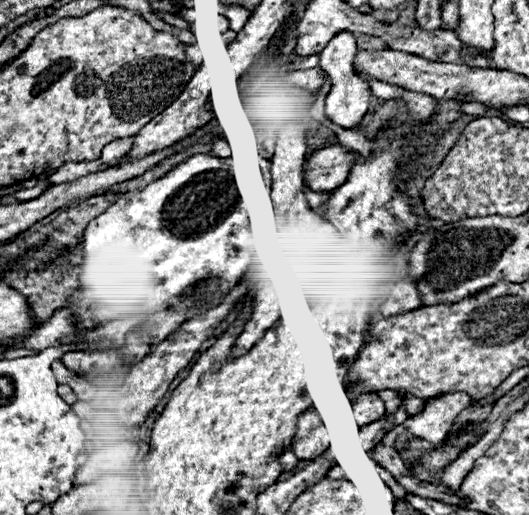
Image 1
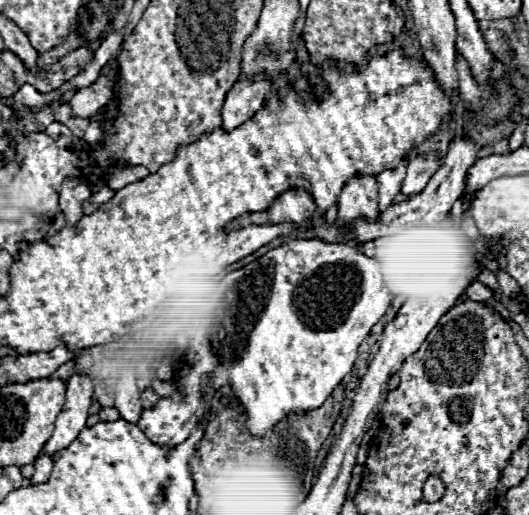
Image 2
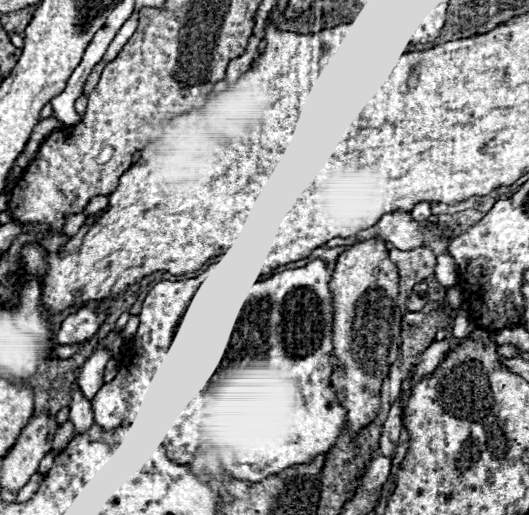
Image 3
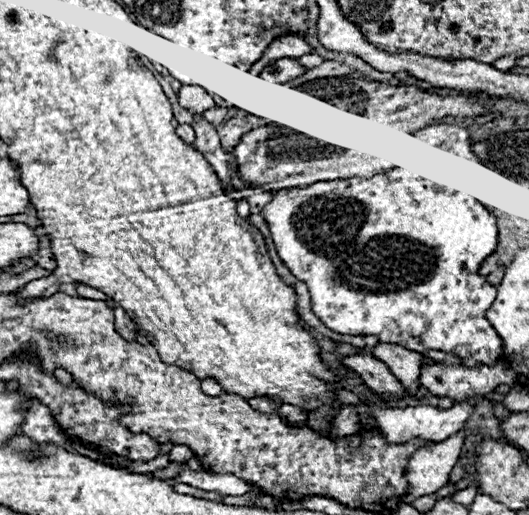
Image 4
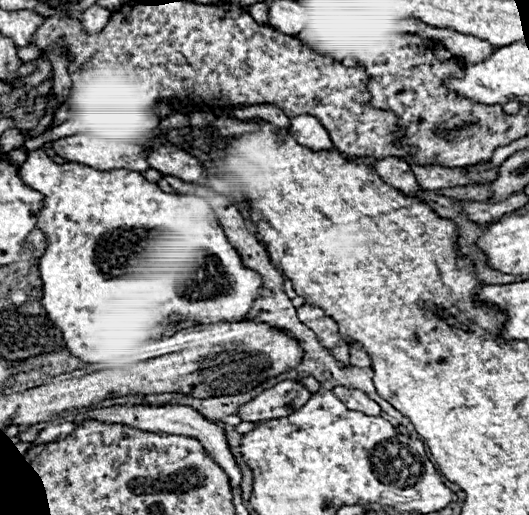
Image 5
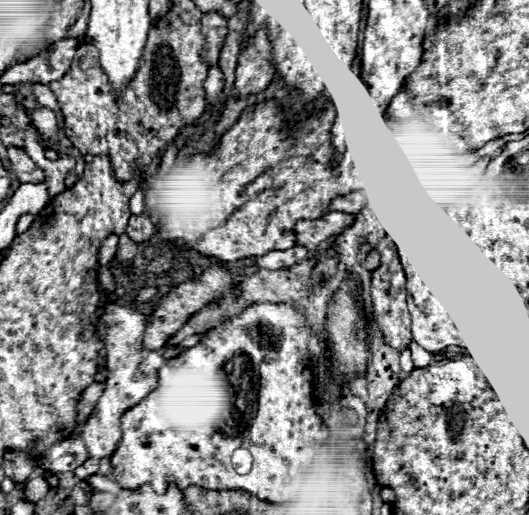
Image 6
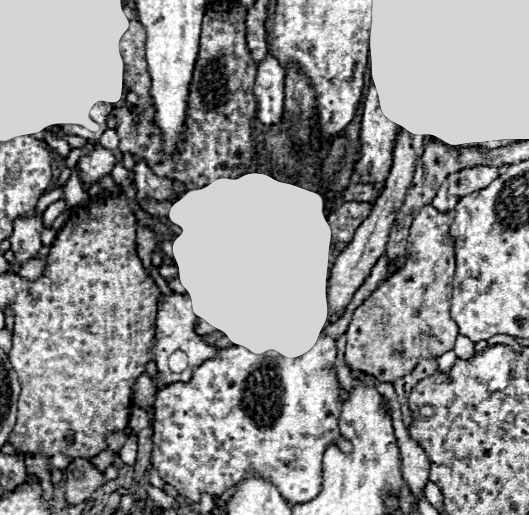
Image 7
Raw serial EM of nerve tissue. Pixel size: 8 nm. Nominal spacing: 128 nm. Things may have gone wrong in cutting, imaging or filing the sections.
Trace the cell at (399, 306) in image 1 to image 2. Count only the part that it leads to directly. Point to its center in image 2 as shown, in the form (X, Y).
(247, 98)

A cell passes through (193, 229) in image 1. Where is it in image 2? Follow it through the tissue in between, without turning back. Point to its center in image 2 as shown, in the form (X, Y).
(282, 333)

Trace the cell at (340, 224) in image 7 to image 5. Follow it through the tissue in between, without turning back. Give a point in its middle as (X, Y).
(327, 333)

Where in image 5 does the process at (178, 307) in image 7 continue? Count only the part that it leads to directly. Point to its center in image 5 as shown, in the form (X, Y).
(98, 154)

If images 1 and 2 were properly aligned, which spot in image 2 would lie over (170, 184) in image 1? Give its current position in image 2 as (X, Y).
(359, 316)

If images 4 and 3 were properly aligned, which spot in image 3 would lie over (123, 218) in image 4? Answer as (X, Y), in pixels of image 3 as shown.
(359, 139)

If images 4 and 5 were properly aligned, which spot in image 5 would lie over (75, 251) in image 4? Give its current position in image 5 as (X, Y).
(460, 244)

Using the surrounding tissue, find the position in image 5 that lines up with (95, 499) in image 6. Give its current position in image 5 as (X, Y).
(9, 155)

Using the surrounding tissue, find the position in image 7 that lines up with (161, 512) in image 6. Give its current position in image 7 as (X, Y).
(192, 504)

